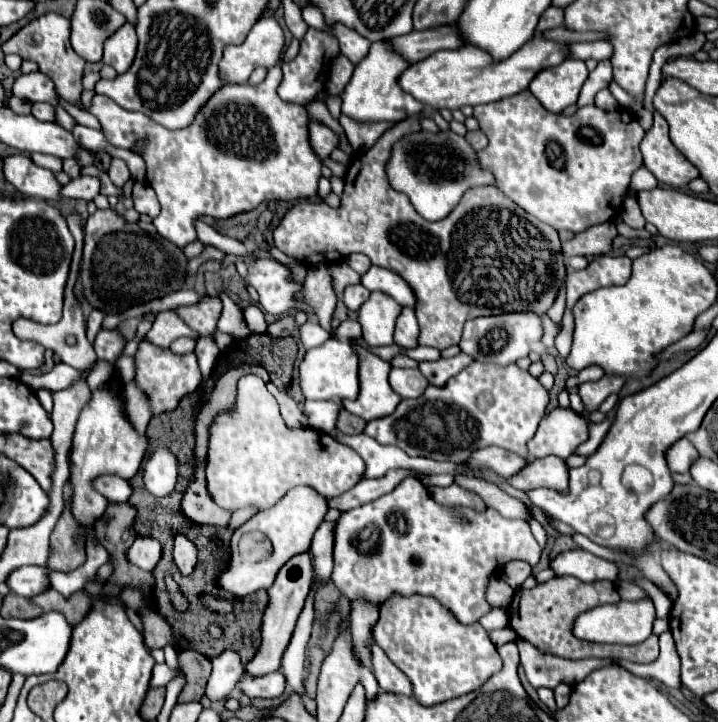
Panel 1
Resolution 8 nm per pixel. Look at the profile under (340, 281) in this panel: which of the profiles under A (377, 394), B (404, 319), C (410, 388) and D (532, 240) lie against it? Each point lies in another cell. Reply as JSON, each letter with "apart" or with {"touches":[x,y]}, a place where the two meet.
{"A":"apart","B":"apart","C":"apart","D":{"touches":[336,260]}}

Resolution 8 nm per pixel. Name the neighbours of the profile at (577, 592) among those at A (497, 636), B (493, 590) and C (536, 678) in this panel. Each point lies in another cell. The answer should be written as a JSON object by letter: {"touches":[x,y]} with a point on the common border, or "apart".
{"A":{"touches":[514,630]},"B":{"touches":[511,599]},"C":{"touches":[561,657]}}

